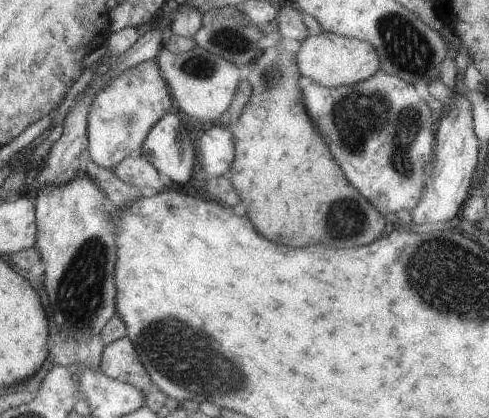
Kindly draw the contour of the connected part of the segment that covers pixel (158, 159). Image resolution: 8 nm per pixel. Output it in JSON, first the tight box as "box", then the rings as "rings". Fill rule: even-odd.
{"box":[138,112,197,185],"rings":[[[168,112],[163,115],[147,133],[138,154],[145,159],[153,168],[166,175],[173,181],[173,185],[181,183],[185,185],[191,179],[191,173],[197,173],[196,153],[193,142],[189,139],[187,129],[183,127],[181,119],[177,117],[177,113]]]}

